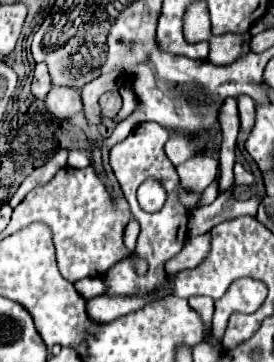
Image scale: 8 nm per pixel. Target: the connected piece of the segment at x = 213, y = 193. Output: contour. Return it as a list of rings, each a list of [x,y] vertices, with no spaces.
[[[218,177],[204,190],[202,197],[198,203],[198,208],[211,204],[218,197]]]

